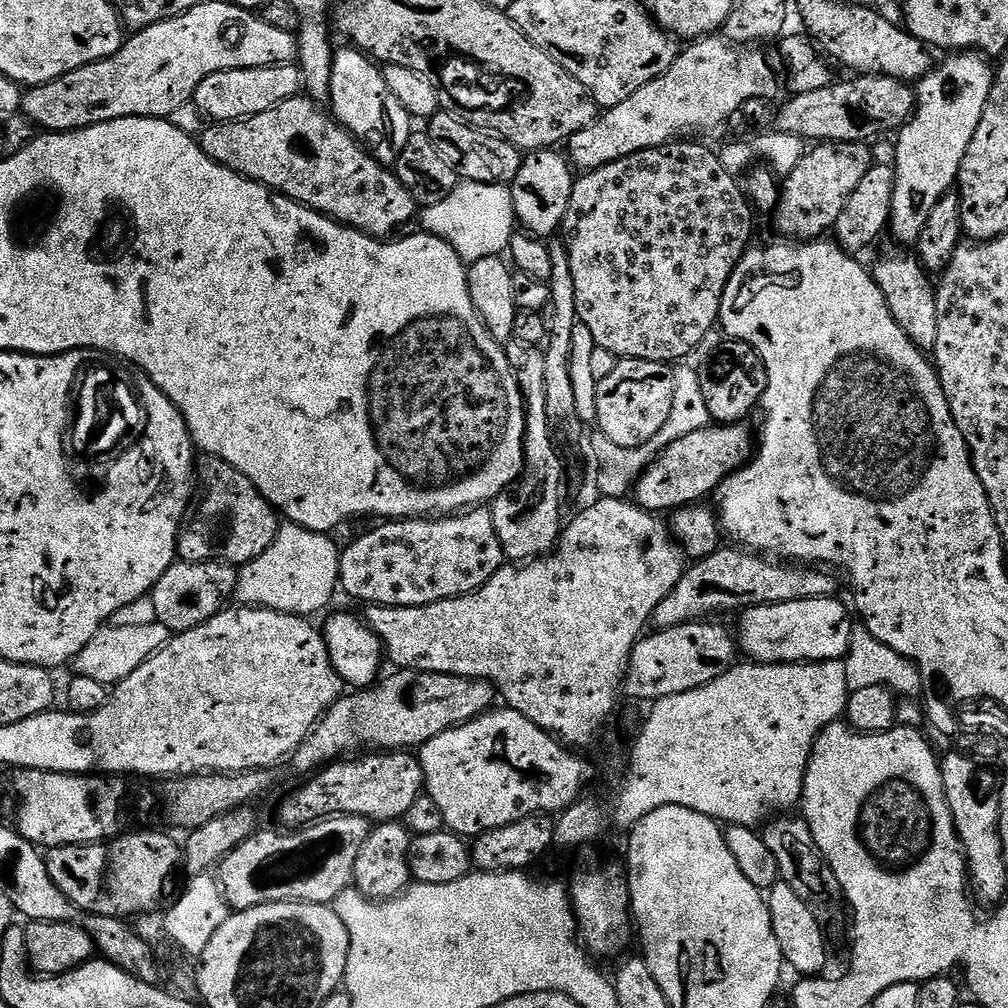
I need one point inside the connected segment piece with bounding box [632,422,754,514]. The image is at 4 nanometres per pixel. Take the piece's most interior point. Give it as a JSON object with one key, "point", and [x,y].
{"point":[694,466]}

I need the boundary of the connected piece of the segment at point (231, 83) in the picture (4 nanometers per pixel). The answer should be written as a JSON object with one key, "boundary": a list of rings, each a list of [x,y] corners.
{"boundary":[[[295,63],[275,64],[261,68],[235,68],[210,74],[198,86],[194,103],[200,115],[212,122],[245,120],[276,108],[282,102],[301,95],[302,77]]]}

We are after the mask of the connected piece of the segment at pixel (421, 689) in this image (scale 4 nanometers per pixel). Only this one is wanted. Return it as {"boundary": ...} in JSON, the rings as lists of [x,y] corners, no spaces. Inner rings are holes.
{"boundary":[[[396,670],[393,673],[393,676],[386,677],[385,675],[375,686],[352,694],[356,696],[341,695],[335,706],[324,713],[315,730],[304,739],[302,746],[298,746],[298,750],[292,753],[290,764],[293,764],[300,772],[312,774],[329,762],[339,761],[355,753],[352,751],[359,744],[365,744],[368,747],[365,749],[368,750],[416,750],[430,738],[438,738],[438,734],[442,734],[448,728],[457,728],[460,724],[470,722],[476,716],[484,715],[497,703],[495,700],[498,700],[495,687],[487,680],[471,680],[465,676],[411,670]]]}

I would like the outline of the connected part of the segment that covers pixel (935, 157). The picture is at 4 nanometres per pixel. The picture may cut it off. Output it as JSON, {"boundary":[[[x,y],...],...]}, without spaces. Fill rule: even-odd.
{"boundary":[[[980,54],[949,56],[952,57],[941,64],[939,61],[915,85],[916,111],[895,137],[896,177],[890,236],[908,246],[915,245],[922,234],[922,226],[926,226],[930,218],[930,210],[934,210],[945,193],[957,183],[962,158],[966,155],[970,140],[974,138],[987,99],[990,98],[993,65],[988,65],[991,63]]]}

